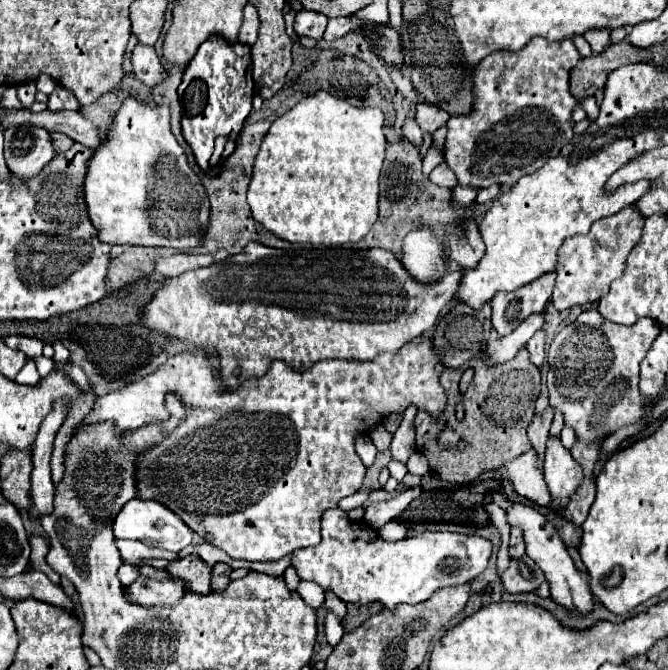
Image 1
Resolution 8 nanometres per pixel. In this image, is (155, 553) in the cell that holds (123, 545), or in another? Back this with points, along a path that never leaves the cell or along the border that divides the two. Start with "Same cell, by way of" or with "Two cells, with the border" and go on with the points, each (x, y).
Same cell, by way of (139, 549)

